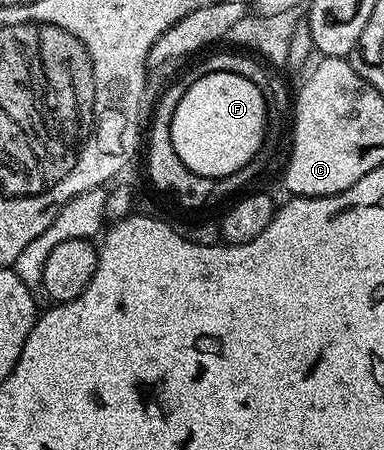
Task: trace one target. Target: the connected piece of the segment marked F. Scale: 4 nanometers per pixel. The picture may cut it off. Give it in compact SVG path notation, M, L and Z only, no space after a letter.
M212 72L196 79L175 106L171 142L187 170L206 178L226 178L260 153L266 129L265 94L238 72Z

